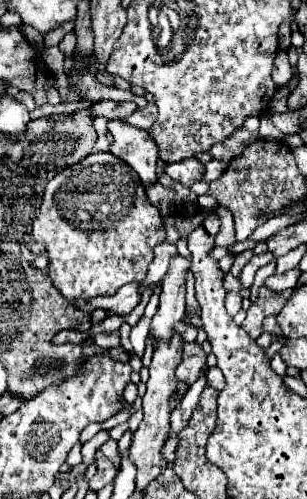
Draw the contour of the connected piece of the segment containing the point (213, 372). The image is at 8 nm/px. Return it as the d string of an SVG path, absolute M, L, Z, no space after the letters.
M210 368L208 370L208 386L216 388L216 390L224 388L224 376L222 376L220 368Z

